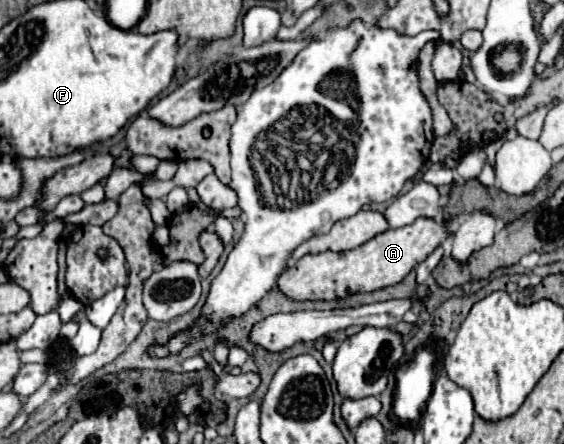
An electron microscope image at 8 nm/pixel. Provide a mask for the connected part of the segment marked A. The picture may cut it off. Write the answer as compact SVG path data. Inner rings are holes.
M418 218L404 228L390 228L370 242L348 252L320 252L308 254L296 262L296 266L284 270L278 276L278 290L290 300L340 300L348 294L374 292L394 286L406 278L406 274L434 252L446 238L440 224L430 218Z

